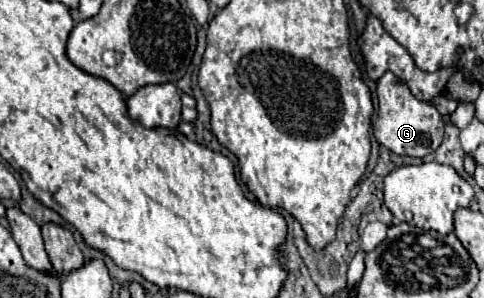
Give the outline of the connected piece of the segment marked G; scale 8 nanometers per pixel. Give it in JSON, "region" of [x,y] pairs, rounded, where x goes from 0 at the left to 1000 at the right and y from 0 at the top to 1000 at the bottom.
{"region":[[[793,245],[781,265],[781,399],[769,426],[773,460],[785,487],[806,500],[818,520],[880,527],[888,507],[901,507],[917,466],[917,406],[897,352],[864,339],[847,299],[814,245]]]}

